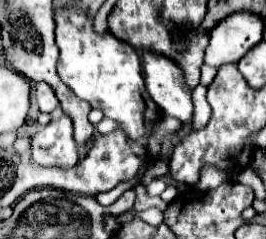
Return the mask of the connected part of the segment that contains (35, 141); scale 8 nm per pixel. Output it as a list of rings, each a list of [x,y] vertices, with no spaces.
[[[68,115],[52,119],[32,137],[32,159],[46,167],[74,167],[78,163],[78,145]]]

